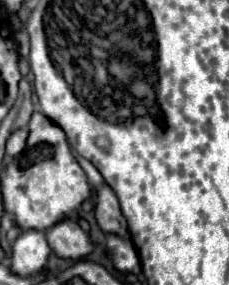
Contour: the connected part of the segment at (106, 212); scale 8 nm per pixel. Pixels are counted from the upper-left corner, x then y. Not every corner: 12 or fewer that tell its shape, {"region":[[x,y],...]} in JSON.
{"region":[[103,184],[97,190],[95,218],[103,232],[129,238],[119,200]]}

